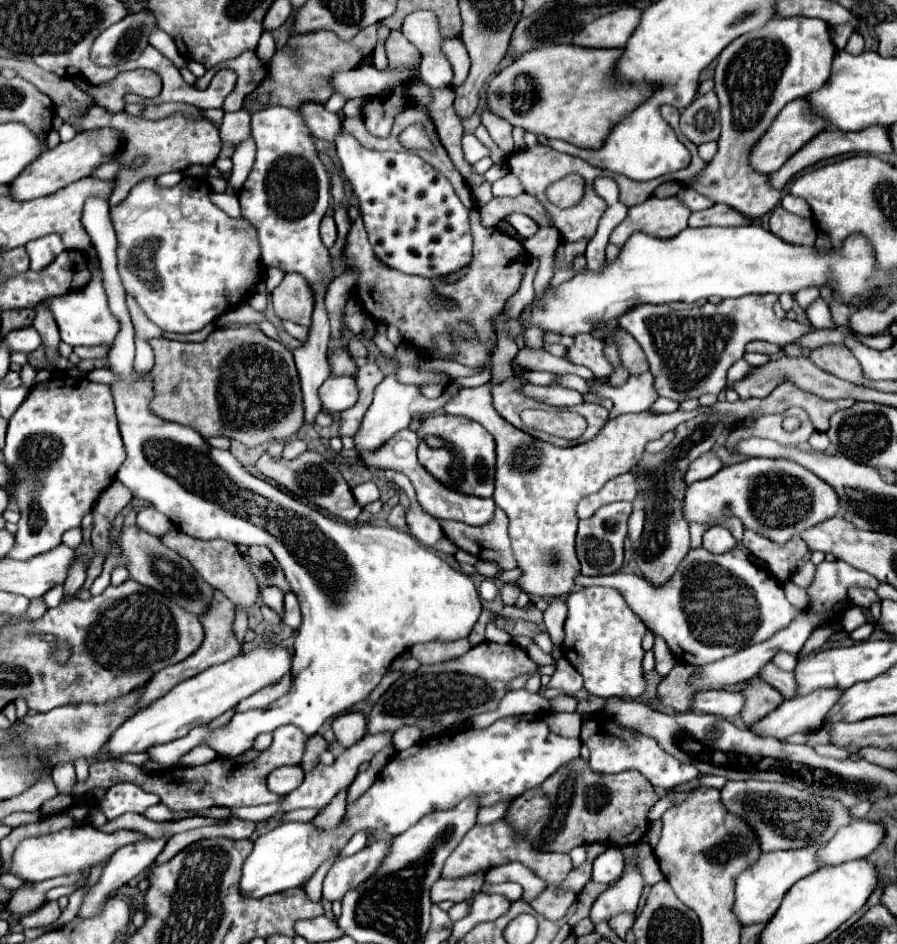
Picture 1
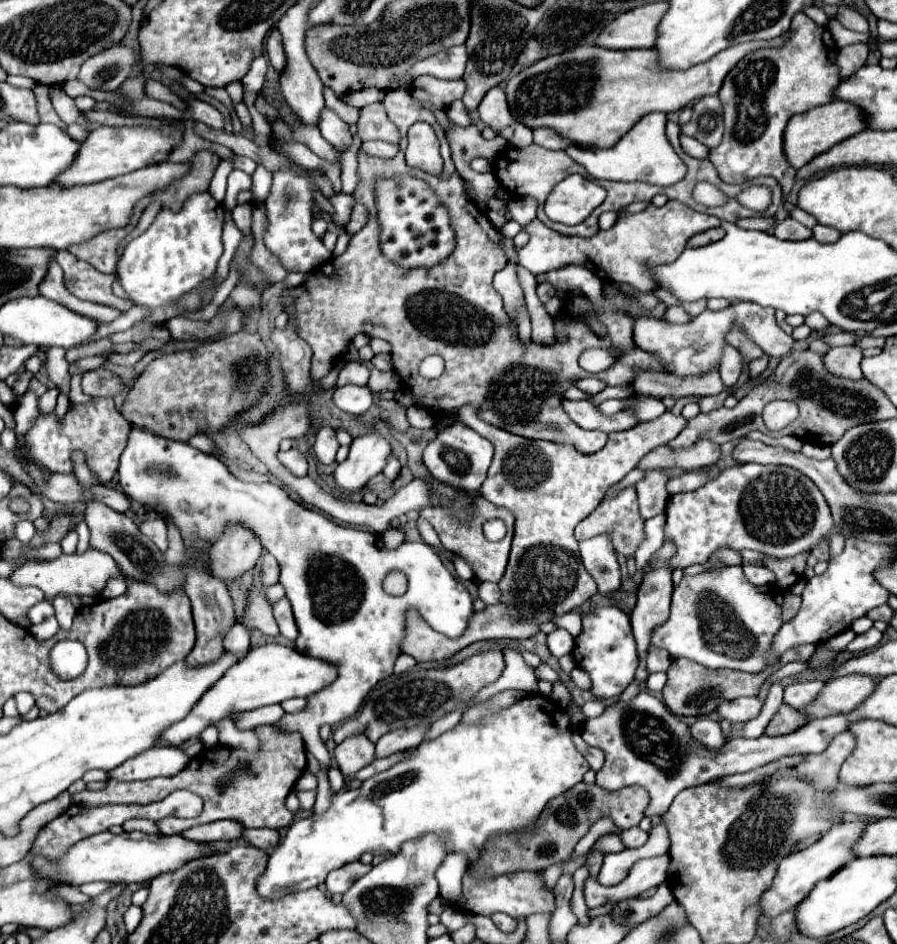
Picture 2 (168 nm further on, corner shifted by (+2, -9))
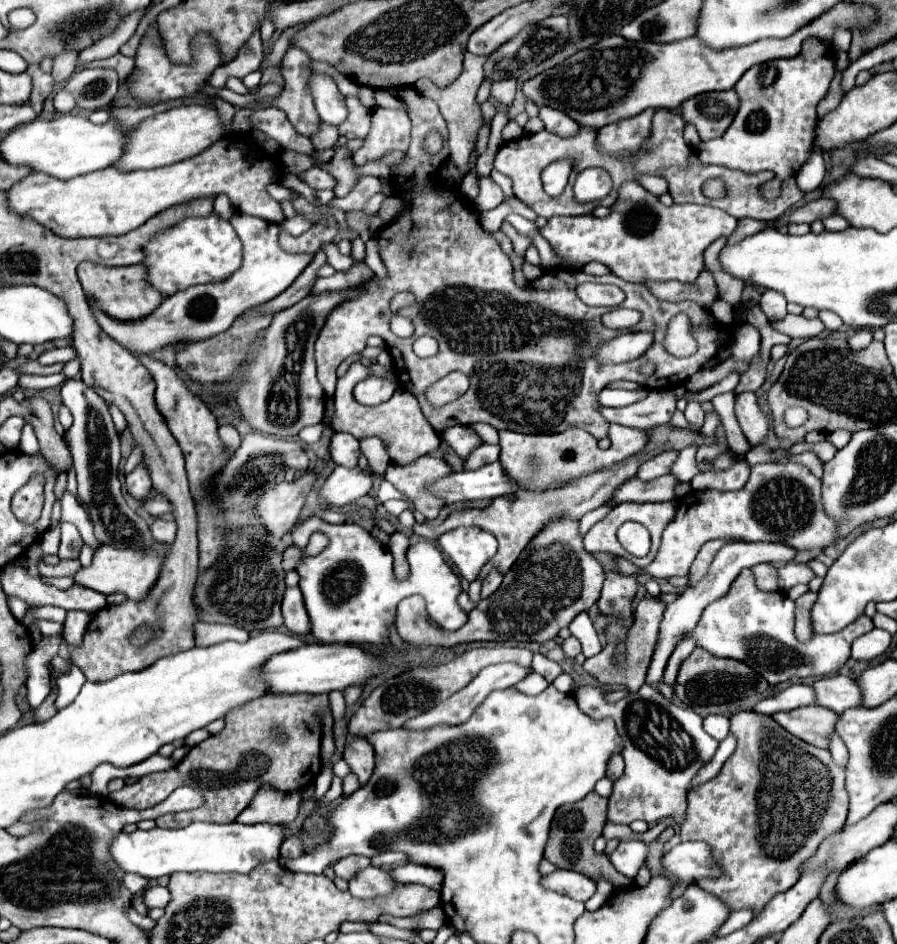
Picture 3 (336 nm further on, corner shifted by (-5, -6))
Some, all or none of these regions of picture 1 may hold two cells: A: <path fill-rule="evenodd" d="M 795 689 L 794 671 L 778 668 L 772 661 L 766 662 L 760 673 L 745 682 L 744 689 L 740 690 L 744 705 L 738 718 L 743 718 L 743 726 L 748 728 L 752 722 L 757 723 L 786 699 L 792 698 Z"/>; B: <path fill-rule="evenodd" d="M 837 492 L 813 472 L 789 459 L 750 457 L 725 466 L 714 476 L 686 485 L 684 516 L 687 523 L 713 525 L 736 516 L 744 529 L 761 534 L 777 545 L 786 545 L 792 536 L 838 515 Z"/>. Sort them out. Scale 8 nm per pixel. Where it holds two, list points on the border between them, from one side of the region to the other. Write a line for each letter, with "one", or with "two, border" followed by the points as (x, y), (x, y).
A: two, border (756, 677), (758, 676), (772, 685), (785, 699)
B: one

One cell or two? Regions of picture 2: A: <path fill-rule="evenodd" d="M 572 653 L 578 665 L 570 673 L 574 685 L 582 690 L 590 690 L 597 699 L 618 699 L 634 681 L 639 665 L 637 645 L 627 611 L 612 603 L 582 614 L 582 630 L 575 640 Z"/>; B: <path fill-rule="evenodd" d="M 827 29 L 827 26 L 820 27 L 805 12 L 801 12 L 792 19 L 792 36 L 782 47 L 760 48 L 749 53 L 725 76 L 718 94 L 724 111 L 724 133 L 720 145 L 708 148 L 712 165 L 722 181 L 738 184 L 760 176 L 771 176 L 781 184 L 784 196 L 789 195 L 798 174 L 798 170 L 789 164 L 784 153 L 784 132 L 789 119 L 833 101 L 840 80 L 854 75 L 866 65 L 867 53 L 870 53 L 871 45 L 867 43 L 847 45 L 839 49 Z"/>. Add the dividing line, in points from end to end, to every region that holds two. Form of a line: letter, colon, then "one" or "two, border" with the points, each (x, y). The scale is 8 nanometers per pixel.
A: two, border (578, 666), (589, 676), (591, 682), (590, 689)
B: two, border (840, 49), (835, 59), (840, 79)

